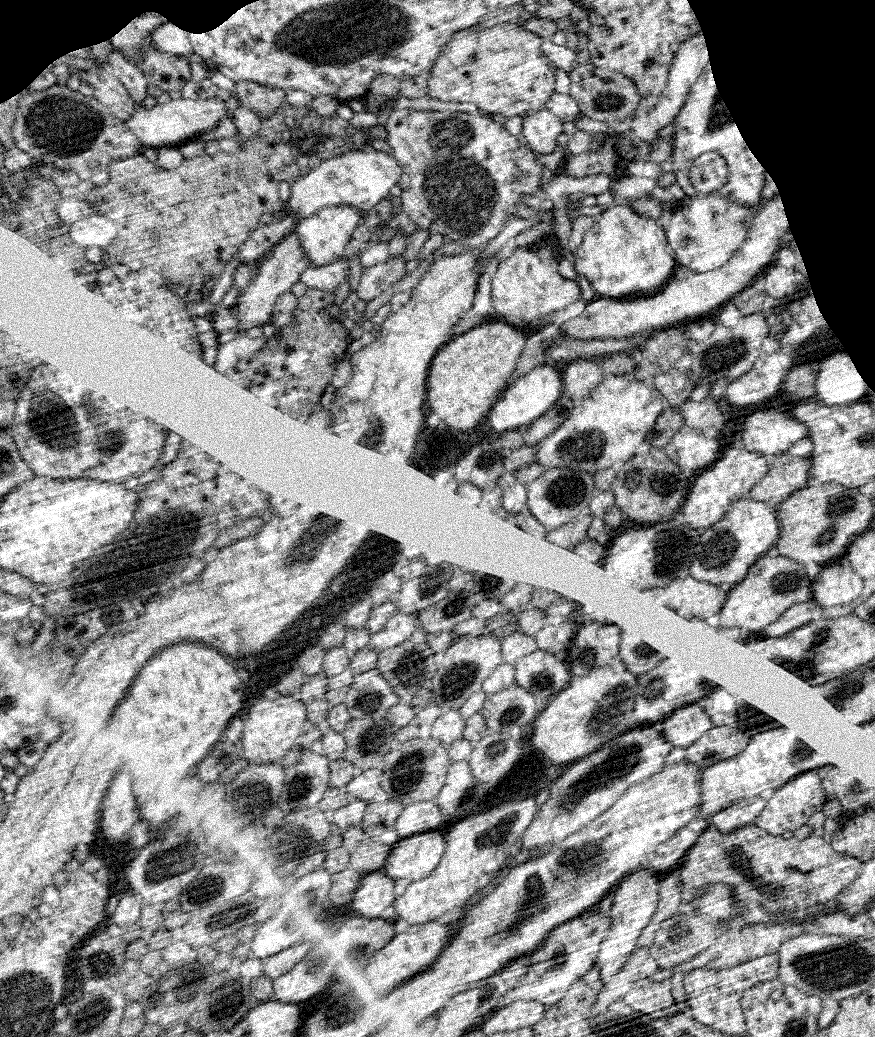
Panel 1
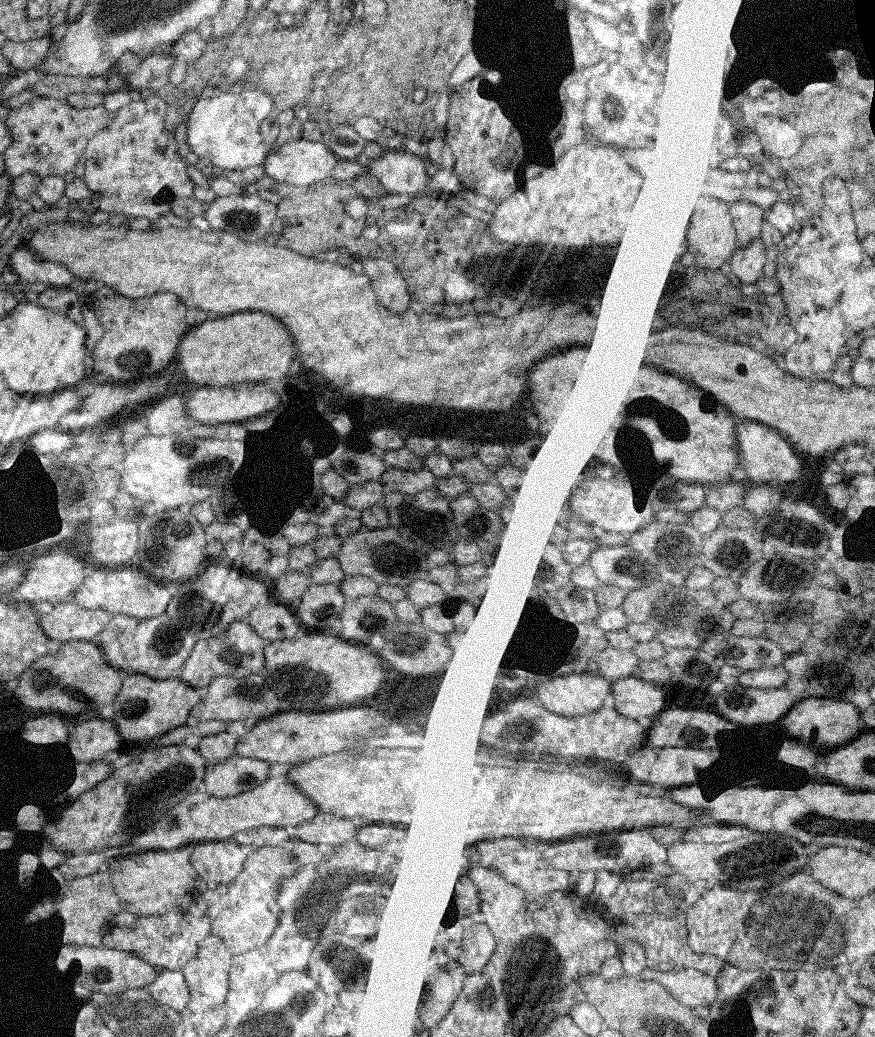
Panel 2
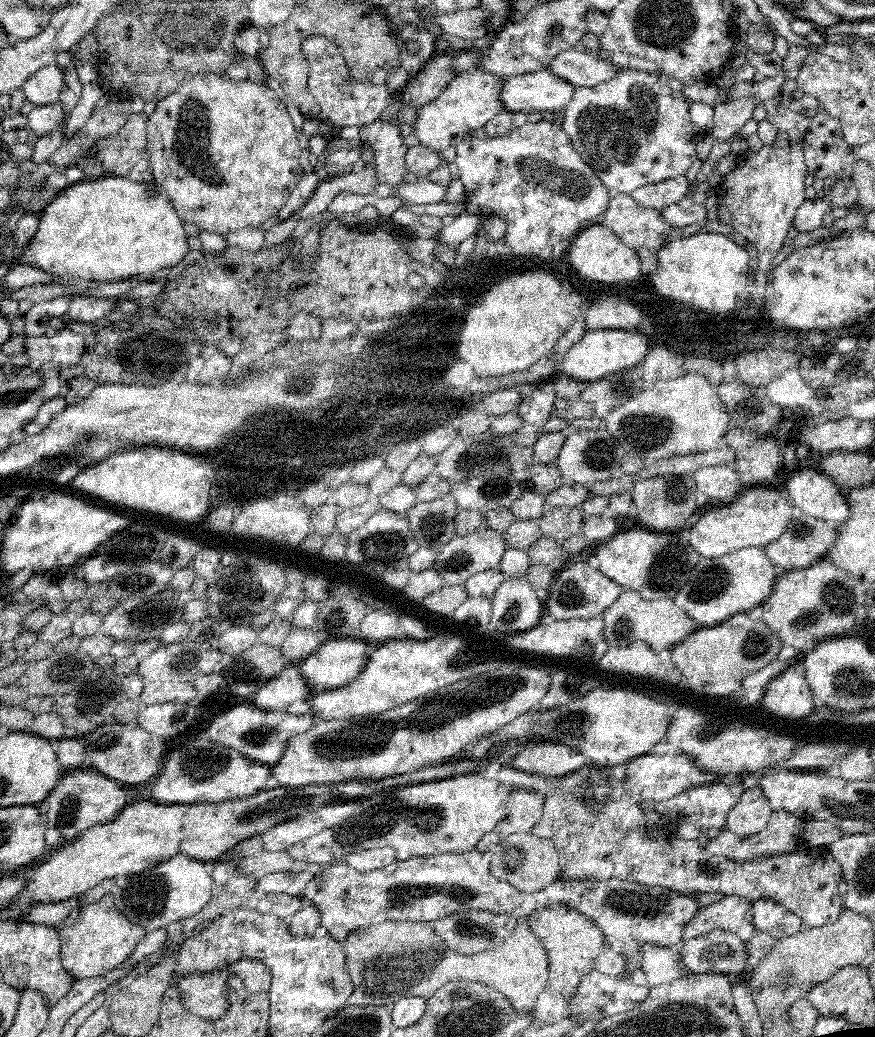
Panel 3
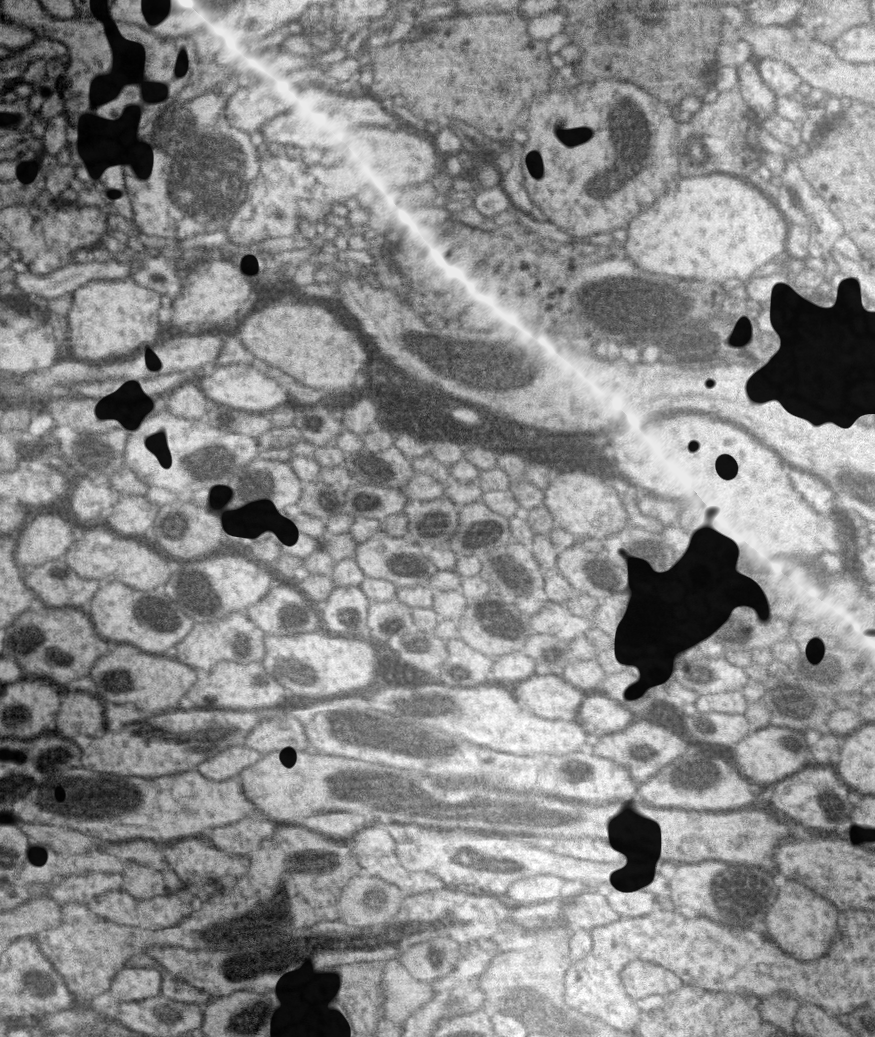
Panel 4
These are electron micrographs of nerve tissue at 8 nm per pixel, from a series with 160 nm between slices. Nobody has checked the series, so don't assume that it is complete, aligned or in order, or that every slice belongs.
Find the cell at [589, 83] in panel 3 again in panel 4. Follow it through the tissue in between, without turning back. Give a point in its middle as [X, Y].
[250, 109]

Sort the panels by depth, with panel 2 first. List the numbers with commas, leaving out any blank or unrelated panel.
2, 1, 4, 3

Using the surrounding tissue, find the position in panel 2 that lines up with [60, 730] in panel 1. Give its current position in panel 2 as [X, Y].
[779, 360]

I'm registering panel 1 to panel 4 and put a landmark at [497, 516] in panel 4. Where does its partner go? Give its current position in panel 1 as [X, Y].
[366, 688]

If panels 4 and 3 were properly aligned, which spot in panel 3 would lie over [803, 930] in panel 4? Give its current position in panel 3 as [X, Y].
[92, 932]

